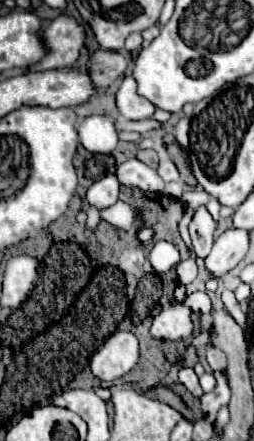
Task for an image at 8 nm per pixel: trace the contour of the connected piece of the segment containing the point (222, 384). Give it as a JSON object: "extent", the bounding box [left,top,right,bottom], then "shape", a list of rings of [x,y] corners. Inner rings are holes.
{"extent":[200,372,230,422],"shape":[[[216,372],[216,380],[218,380],[216,390],[212,390],[212,392],[208,392],[208,394],[204,394],[204,396],[200,398],[200,402],[202,402],[202,412],[204,412],[204,418],[206,418],[208,422],[214,422],[218,410],[220,410],[222,406],[226,406],[228,400],[230,400],[230,386],[228,386],[228,382],[226,382],[224,372]]]}

